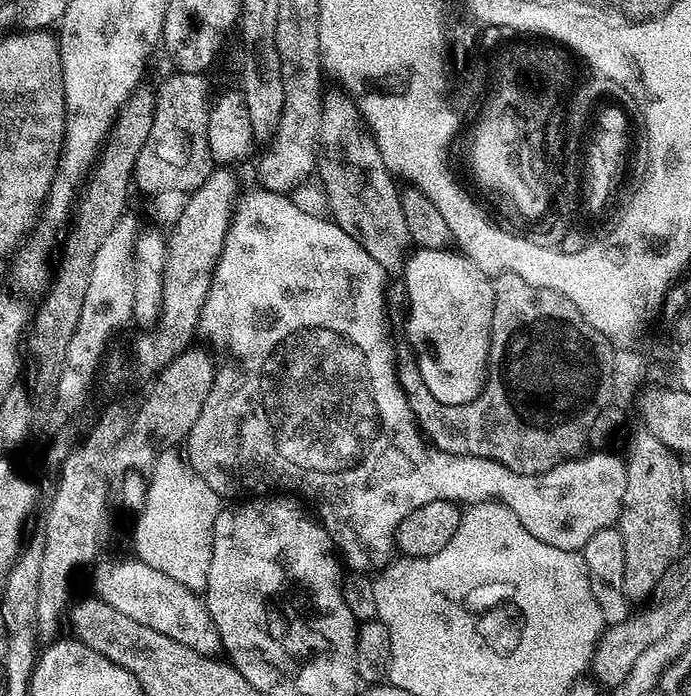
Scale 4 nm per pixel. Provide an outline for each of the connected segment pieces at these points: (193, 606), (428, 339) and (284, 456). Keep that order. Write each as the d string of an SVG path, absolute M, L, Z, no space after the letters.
M129 554L125 560L99 560L91 565L91 591L96 598L143 626L192 647L200 655L215 657L221 651L220 635L216 633L207 603L197 593L186 590L186 586L182 586L182 582L174 582L174 578L166 578L162 570L154 570L154 566L142 562L135 555Z
M451 247L416 248L413 253L402 265L402 277L406 293L406 322L408 318L406 344L415 357L419 383L431 399L443 404L465 404L483 390L488 370L488 347L494 318L492 280L489 273L483 272L471 258Z
M255 191L248 192L245 196L243 193L234 205L226 242L222 246L220 261L212 271L210 290L206 294L206 302L201 310L198 332L212 343L210 348L214 353L216 377L198 420L186 439L186 447L188 446L186 459L193 470L201 476L202 482L209 484L221 498L228 496L240 498L245 494L264 494L269 490L283 490L288 494L299 494L305 501L313 500L316 503L315 515L332 536L335 551L342 557L343 563L351 571L369 574L388 567L394 556L396 531L402 518L406 518L410 510L426 506L426 502L450 500L460 506L485 502L505 504L510 510L514 510L522 526L526 526L526 530L530 530L534 538L550 546L558 546L558 550L571 552L580 552L586 546L586 542L590 542L590 538L598 534L598 530L611 528L619 521L622 498L626 494L626 470L623 459L619 455L611 456L608 450L589 451L587 454L577 456L575 460L568 460L565 464L554 466L537 476L519 476L488 458L455 456L433 448L417 428L415 417L408 405L408 398L399 384L396 372L397 353L394 351L394 346L392 348L391 338L388 337L390 321L386 315L384 268L378 266L378 262L374 262L374 258L370 258L370 254L366 254L366 250L362 250L362 246L358 246L358 242L354 242L354 238L350 238L350 234L346 234L346 230L338 227L331 218L325 218L323 215L315 216L314 213L299 208L292 201L291 195L282 192Z

